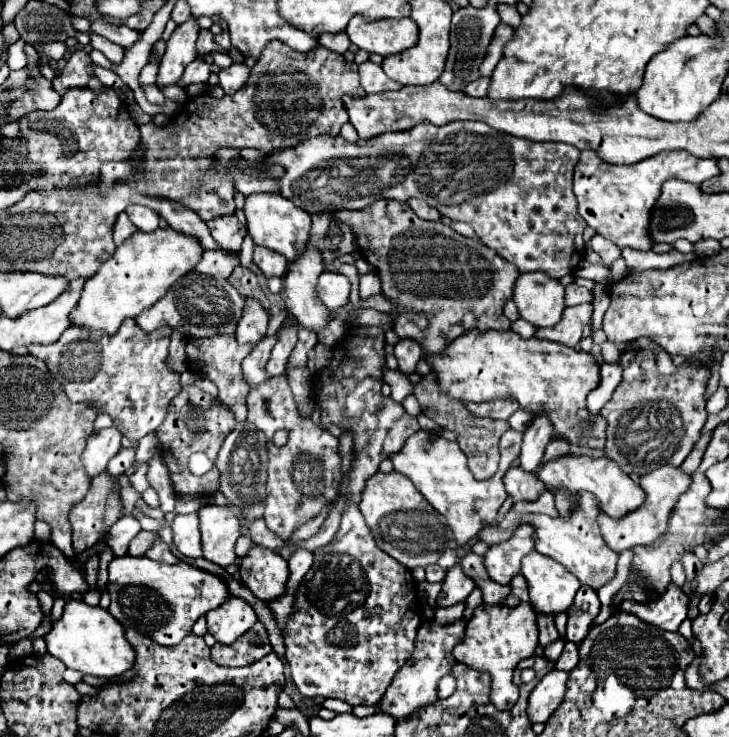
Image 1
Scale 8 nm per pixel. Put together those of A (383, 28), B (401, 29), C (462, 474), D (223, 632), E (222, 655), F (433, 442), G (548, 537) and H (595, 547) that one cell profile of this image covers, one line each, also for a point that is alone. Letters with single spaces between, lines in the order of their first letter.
A B
C F
D
E
G H

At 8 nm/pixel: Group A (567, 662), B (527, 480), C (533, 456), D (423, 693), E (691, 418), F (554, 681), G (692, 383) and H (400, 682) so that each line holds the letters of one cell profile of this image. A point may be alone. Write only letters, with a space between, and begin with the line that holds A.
A
B
C
D H
E G
F

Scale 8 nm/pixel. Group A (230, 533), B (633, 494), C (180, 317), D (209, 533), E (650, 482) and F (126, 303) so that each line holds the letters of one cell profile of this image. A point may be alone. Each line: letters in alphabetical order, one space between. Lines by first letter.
A D
B
C
E
F

